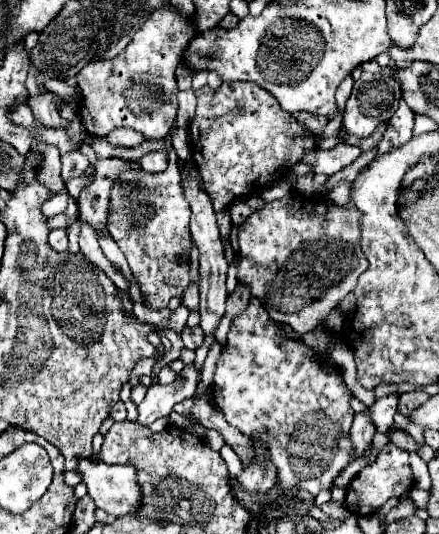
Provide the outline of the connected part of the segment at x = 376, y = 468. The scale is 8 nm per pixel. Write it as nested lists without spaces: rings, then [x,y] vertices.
[[[386,443],[382,447],[382,451],[378,453],[376,461],[370,463],[368,467],[364,467],[350,481],[350,485],[346,489],[346,505],[348,505],[350,513],[360,515],[360,517],[376,513],[388,499],[402,497],[406,493],[406,487],[410,487],[410,483],[414,483],[414,477],[412,477],[412,469],[408,465],[408,453],[394,447],[392,443]]]

